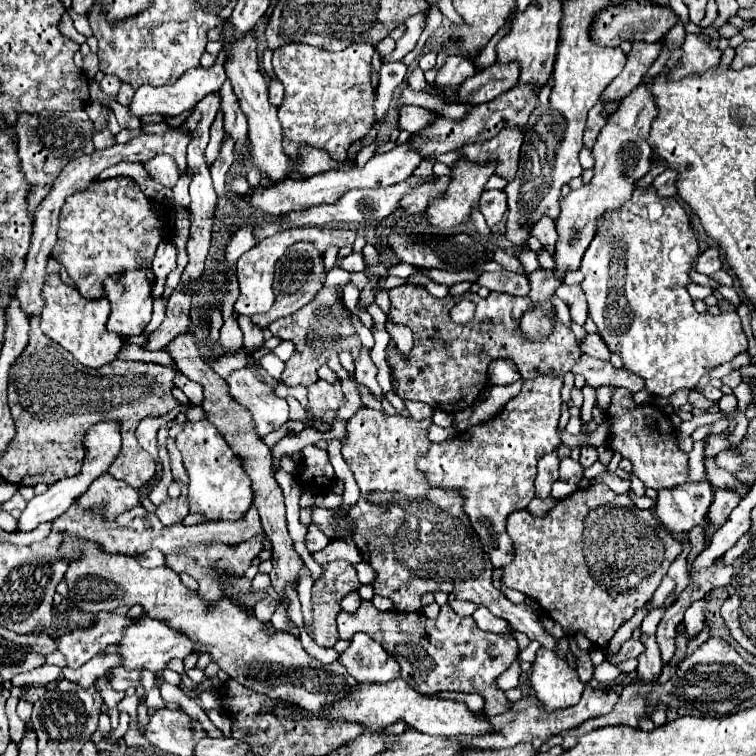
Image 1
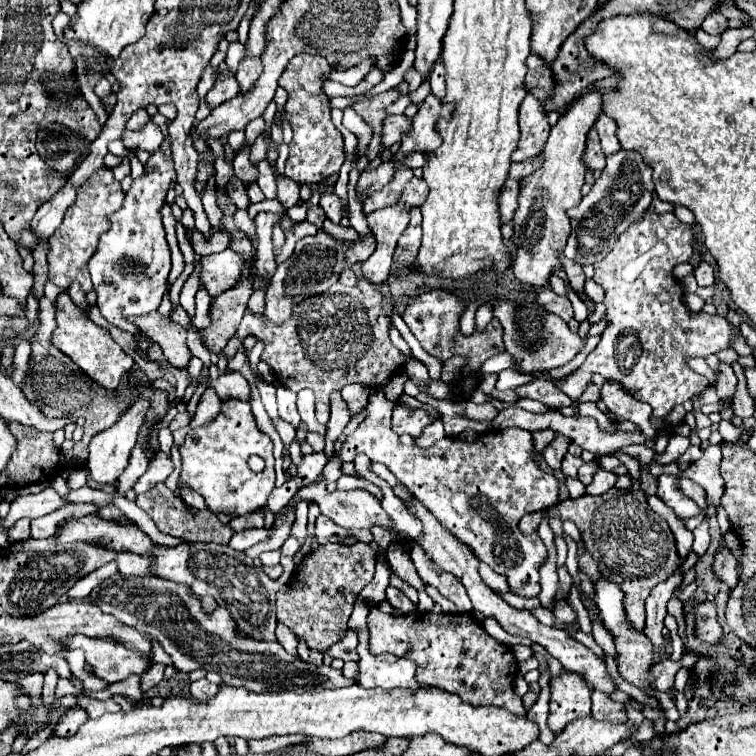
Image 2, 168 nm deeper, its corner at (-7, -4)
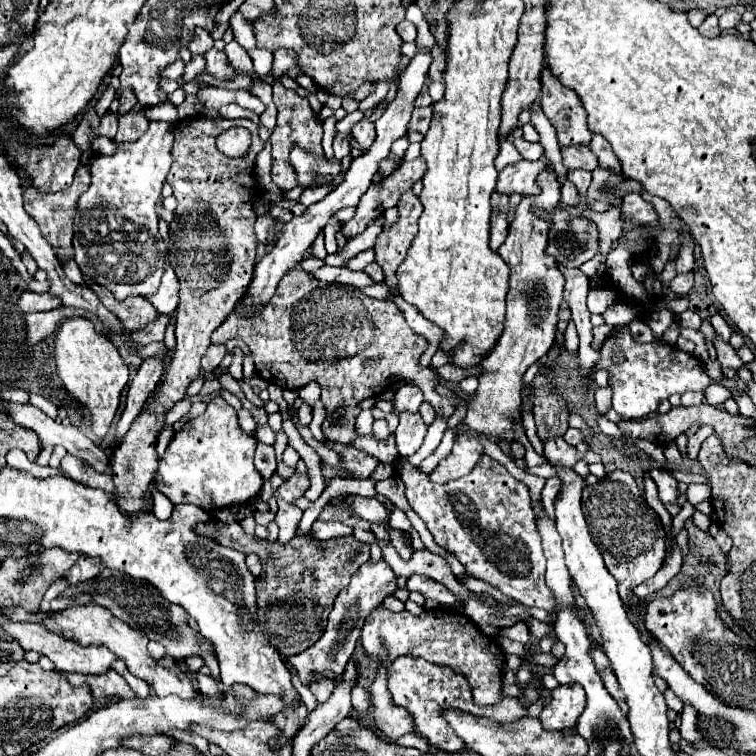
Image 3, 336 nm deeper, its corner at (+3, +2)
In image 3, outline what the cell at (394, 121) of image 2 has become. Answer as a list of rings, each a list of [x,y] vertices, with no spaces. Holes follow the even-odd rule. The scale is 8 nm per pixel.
[[[361,120],[351,128],[353,138],[359,142],[361,148],[369,148],[373,144],[373,136],[375,136],[375,124],[369,120]]]

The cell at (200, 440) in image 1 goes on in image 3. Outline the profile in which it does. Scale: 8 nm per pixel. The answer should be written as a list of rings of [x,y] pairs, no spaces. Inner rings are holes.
[[[213,398],[207,410],[189,420],[167,446],[159,460],[155,490],[165,494],[173,504],[193,504],[205,512],[229,506],[245,506],[257,498],[263,486],[261,474],[253,466],[257,438],[243,432],[235,410],[223,400]]]

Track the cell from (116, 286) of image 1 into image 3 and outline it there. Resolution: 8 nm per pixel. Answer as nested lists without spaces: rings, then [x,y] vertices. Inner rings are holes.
[[[149,122],[149,130],[135,142],[123,142],[117,144],[115,154],[93,154],[89,158],[89,174],[91,174],[91,186],[87,192],[83,192],[77,200],[77,214],[73,222],[73,248],[75,248],[75,262],[81,268],[83,274],[89,274],[95,282],[111,290],[117,300],[125,300],[127,296],[151,296],[157,292],[165,258],[167,258],[167,246],[159,238],[157,230],[157,214],[155,214],[155,202],[161,198],[161,188],[165,182],[165,176],[171,168],[171,146],[173,146],[173,126],[167,122]],[[119,232],[139,232],[133,234],[125,244],[119,242]]]

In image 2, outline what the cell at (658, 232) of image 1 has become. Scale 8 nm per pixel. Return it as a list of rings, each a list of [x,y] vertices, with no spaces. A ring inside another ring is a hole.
[[[673,212],[665,214],[645,214],[645,220],[639,224],[633,224],[631,230],[621,234],[621,240],[617,240],[615,248],[603,258],[603,262],[595,264],[595,276],[593,280],[603,288],[603,304],[607,306],[607,328],[601,334],[601,342],[597,348],[587,356],[583,366],[569,376],[565,382],[559,384],[559,388],[573,400],[571,408],[575,416],[579,416],[579,398],[585,392],[587,384],[591,382],[591,374],[599,372],[607,380],[621,382],[627,392],[631,392],[637,400],[643,400],[651,404],[651,426],[656,430],[666,428],[664,420],[673,410],[673,406],[683,404],[685,400],[691,400],[693,396],[701,394],[707,388],[707,378],[693,372],[689,368],[691,358],[707,358],[711,354],[717,354],[719,350],[731,348],[733,336],[741,334],[727,318],[711,316],[705,312],[691,314],[691,310],[683,302],[683,284],[673,276],[673,268],[681,262],[689,262],[693,256],[693,230],[689,224],[683,224],[677,220]]]

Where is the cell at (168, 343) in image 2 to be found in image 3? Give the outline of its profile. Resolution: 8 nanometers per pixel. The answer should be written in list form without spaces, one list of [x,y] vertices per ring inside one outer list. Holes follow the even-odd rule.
[[[83,274],[85,284],[89,284],[89,288],[93,288],[93,292],[97,292],[97,298],[105,304],[105,308],[109,308],[127,330],[137,330],[143,328],[147,322],[153,322],[159,314],[157,310],[141,296],[129,296],[125,300],[117,300],[113,296],[113,292],[109,292],[107,288],[101,288],[99,284],[93,284],[89,280],[89,276]]]

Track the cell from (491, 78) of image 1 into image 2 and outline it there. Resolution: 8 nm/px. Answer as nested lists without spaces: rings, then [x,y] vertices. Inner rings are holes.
[[[535,54],[527,58],[527,76],[525,76],[525,90],[535,94],[541,102],[547,102],[553,88],[553,74],[551,68]]]

